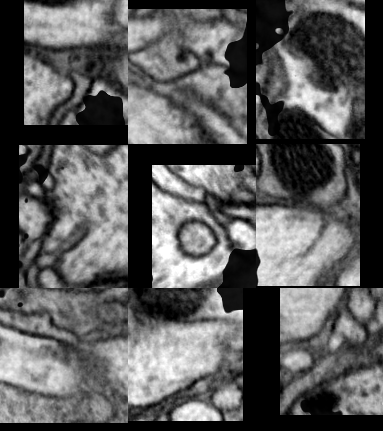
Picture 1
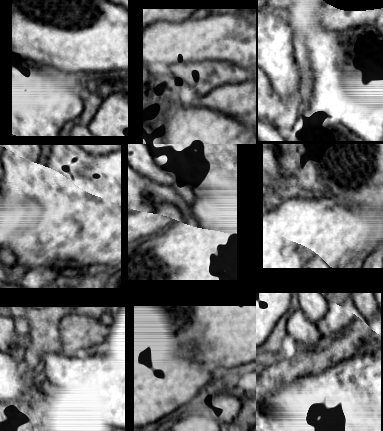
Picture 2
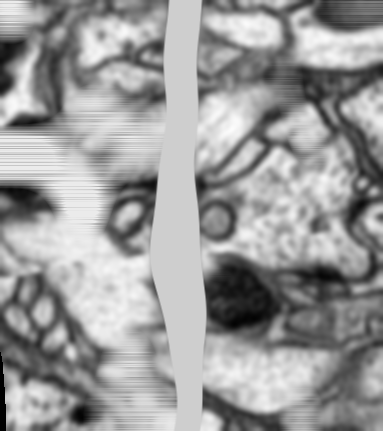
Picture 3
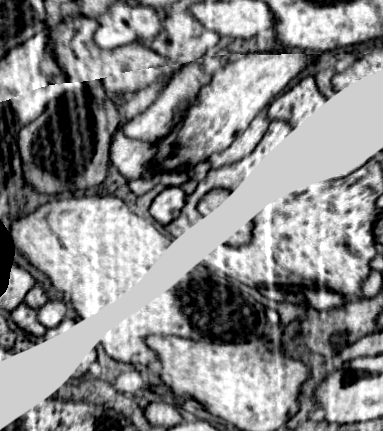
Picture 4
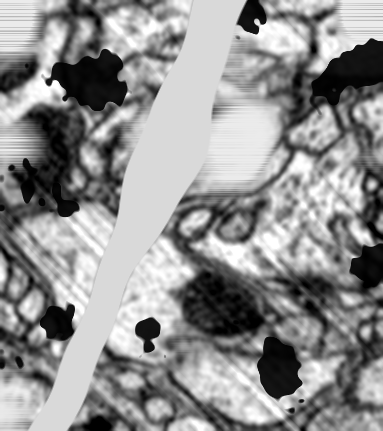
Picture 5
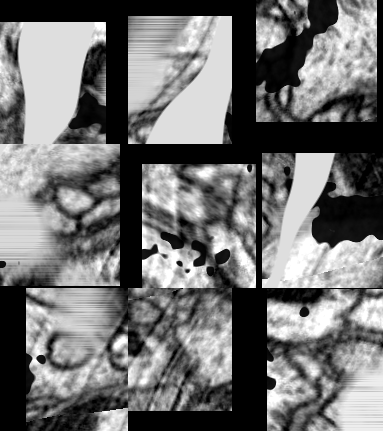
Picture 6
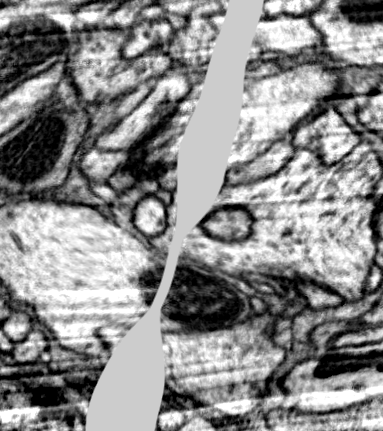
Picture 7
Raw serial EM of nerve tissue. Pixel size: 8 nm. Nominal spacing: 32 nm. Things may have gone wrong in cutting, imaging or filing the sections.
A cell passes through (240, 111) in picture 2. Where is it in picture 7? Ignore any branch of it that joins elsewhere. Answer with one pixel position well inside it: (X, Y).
(96, 64)

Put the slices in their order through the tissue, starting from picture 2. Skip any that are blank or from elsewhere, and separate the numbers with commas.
2, 5, 3, 1, 4, 7, 6

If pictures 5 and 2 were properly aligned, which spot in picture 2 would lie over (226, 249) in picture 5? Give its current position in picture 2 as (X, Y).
(135, 224)

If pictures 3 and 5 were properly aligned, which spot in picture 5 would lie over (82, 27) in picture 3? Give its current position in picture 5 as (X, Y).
(113, 21)

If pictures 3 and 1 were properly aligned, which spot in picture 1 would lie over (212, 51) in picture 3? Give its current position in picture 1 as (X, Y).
(160, 56)

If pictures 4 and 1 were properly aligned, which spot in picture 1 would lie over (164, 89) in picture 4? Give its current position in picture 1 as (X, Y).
(217, 110)

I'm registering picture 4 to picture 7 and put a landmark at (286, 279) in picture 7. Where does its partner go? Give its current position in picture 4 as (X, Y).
(289, 284)

